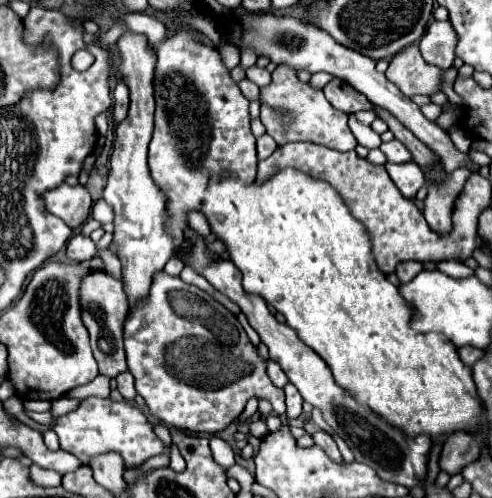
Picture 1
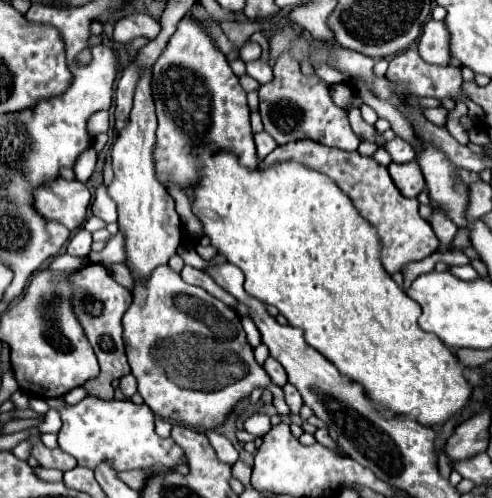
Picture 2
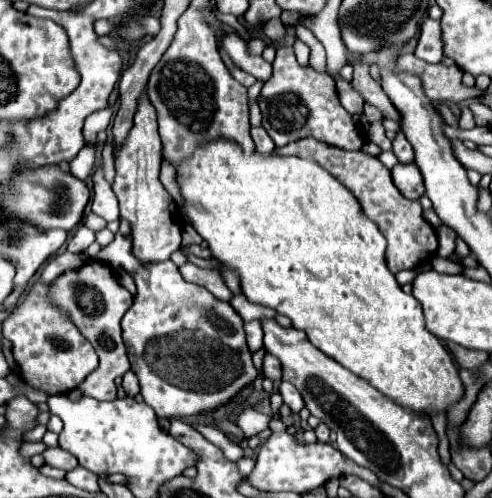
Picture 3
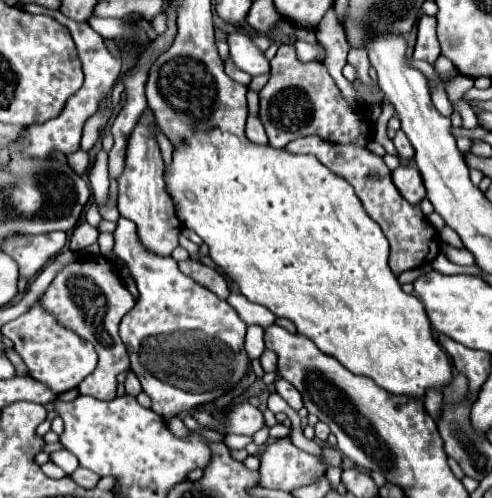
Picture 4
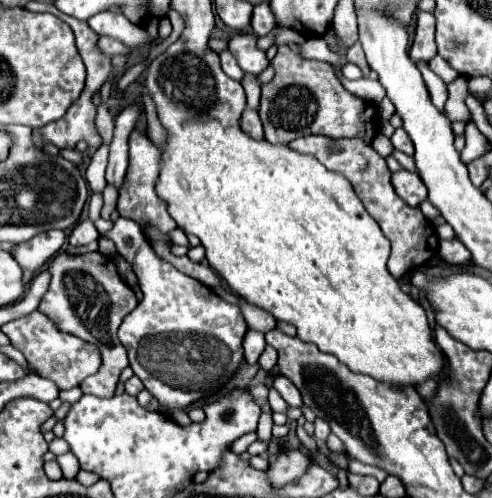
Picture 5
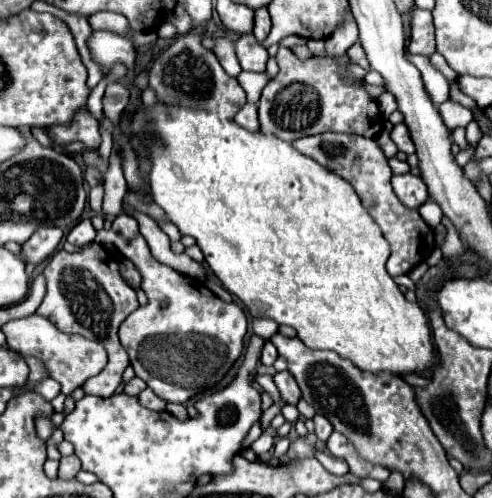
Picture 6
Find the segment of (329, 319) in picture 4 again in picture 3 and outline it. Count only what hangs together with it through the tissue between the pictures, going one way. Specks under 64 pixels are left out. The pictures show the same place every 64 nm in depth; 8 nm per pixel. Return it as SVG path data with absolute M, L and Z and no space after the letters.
M216 138L216 140L208 140L204 144L200 144L190 158L186 158L178 164L176 182L180 186L180 194L182 194L182 200L184 200L182 208L184 208L186 218L190 220L194 230L208 242L212 256L222 266L226 266L226 268L230 268L238 274L242 294L250 302L268 306L268 308L276 310L278 314L288 316L292 320L294 328L304 330L308 340L318 350L322 350L324 354L334 358L338 364L342 364L344 368L348 368L356 376L368 380L384 396L388 396L396 404L402 404L404 408L418 410L422 414L430 414L432 410L448 408L450 404L460 400L460 396L464 394L464 386L462 386L462 380L458 378L458 366L452 360L452 354L444 348L444 344L434 334L430 334L426 330L426 322L424 322L420 302L412 294L402 292L394 274L388 270L388 266L386 266L386 238L382 236L378 226L362 212L360 202L354 198L354 194L342 182L338 182L328 170L320 168L320 164L316 164L316 160L298 158L298 156L276 156L274 152L270 152L270 154L260 154L256 150L244 152L242 146L238 142L234 142L232 138Z

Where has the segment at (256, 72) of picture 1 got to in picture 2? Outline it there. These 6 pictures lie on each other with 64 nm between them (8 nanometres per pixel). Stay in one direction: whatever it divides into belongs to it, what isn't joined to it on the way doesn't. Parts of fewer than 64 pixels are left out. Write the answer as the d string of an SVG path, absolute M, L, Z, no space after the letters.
M260 58L246 62L246 74L252 76L254 80L258 80L260 84L266 84L272 80L272 68L266 62L262 62Z

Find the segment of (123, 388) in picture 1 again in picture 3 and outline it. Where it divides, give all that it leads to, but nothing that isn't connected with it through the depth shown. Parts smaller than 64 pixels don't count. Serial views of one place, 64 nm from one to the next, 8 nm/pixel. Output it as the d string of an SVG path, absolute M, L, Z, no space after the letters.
M130 370L128 374L124 374L122 386L124 386L124 390L126 390L126 394L128 394L128 396L136 396L136 394L140 392L140 384L138 384L138 378L136 378L136 374L134 374L132 370Z

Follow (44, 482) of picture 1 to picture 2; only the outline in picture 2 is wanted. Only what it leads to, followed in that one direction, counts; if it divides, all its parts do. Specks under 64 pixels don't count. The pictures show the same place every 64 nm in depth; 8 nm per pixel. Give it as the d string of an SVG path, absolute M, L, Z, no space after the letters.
M42 466L34 468L34 472L36 472L42 480L48 480L48 482L60 482L60 480L62 480L62 474L64 474L64 472L60 472L60 470L50 470L50 468L42 468Z

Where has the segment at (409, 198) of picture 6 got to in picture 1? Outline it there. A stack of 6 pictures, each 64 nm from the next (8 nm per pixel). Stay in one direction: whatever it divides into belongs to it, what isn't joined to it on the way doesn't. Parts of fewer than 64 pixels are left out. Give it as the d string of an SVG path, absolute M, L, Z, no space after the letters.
M404 162L404 164L386 164L386 170L392 178L392 182L398 186L398 190L406 198L414 198L416 192L426 184L424 172L416 162Z

